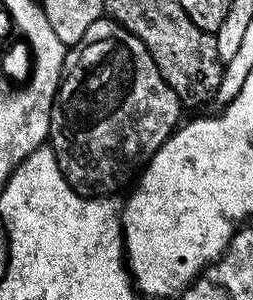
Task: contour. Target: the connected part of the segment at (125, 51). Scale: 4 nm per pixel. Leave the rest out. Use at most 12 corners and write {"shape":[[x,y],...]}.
{"shape":[[100,18],[66,49],[49,146],[111,196],[179,127],[145,42]]}

